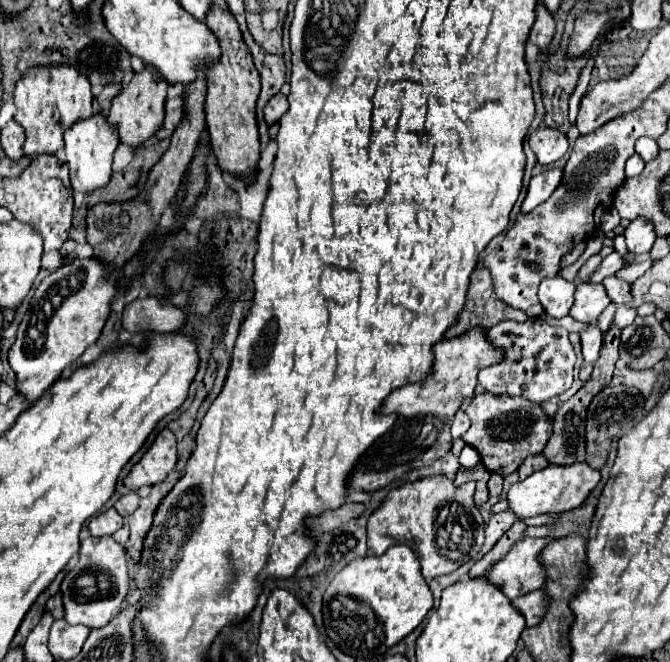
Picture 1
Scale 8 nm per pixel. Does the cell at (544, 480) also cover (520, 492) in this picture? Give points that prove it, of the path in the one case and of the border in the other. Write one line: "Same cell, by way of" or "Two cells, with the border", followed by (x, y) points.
Same cell, by way of (533, 490)

